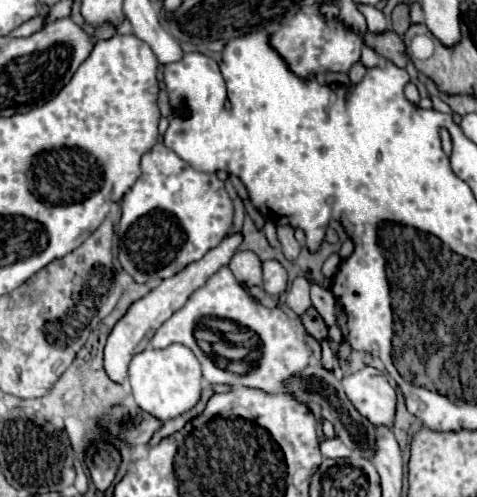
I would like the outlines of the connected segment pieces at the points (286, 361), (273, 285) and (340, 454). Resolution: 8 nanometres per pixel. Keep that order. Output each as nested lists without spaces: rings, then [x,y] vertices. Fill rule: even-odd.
[[[220,268],[212,278],[208,278],[208,282],[204,286],[200,286],[190,298],[188,302],[176,310],[152,336],[150,346],[152,348],[166,348],[172,342],[180,342],[184,346],[188,346],[194,356],[200,360],[202,364],[202,372],[204,378],[212,384],[232,384],[232,386],[248,386],[248,388],[260,388],[264,392],[278,392],[284,386],[284,380],[288,380],[294,372],[300,372],[302,368],[306,368],[308,358],[310,358],[310,348],[296,336],[296,330],[292,328],[288,316],[284,310],[280,308],[266,308],[262,306],[258,300],[254,300],[248,290],[244,286],[240,286],[234,278],[234,274],[230,272],[230,268]],[[202,316],[216,316],[216,318],[228,318],[244,328],[250,328],[252,332],[258,334],[260,338],[260,358],[250,360],[248,358],[248,370],[246,372],[230,372],[224,370],[220,366],[216,366],[210,356],[206,356],[196,340],[194,340],[194,324],[202,318]]]
[[[276,260],[262,262],[262,272],[264,272],[262,288],[268,294],[282,294],[286,290],[288,276],[286,276],[286,270],[284,270],[284,266],[280,262],[276,262]]]
[[[334,436],[334,438],[326,438],[320,442],[320,452],[324,458],[346,458],[350,454],[350,450]]]

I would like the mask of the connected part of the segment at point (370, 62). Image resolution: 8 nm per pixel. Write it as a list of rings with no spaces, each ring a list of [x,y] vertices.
[[[364,46],[362,48],[362,64],[366,66],[366,68],[372,68],[372,66],[382,66],[384,64],[384,58],[380,58],[372,48],[368,48],[368,46]]]

